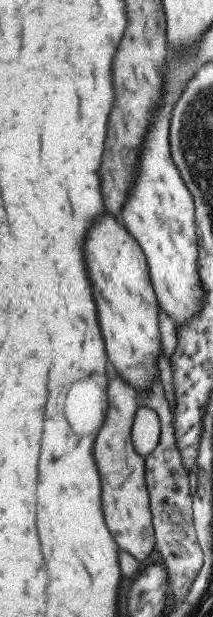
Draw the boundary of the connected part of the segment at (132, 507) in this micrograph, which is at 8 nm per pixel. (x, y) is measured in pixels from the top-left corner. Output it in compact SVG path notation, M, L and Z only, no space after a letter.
M107 368L107 374L107 410L104 414L104 421L95 435L92 452L99 473L102 515L107 530L111 533L118 548L128 552L133 558L141 562L154 549L154 530L148 505L148 492L144 481L144 457L134 452L130 437L132 422L139 404L133 387L125 384L119 376L115 376L111 368Z

